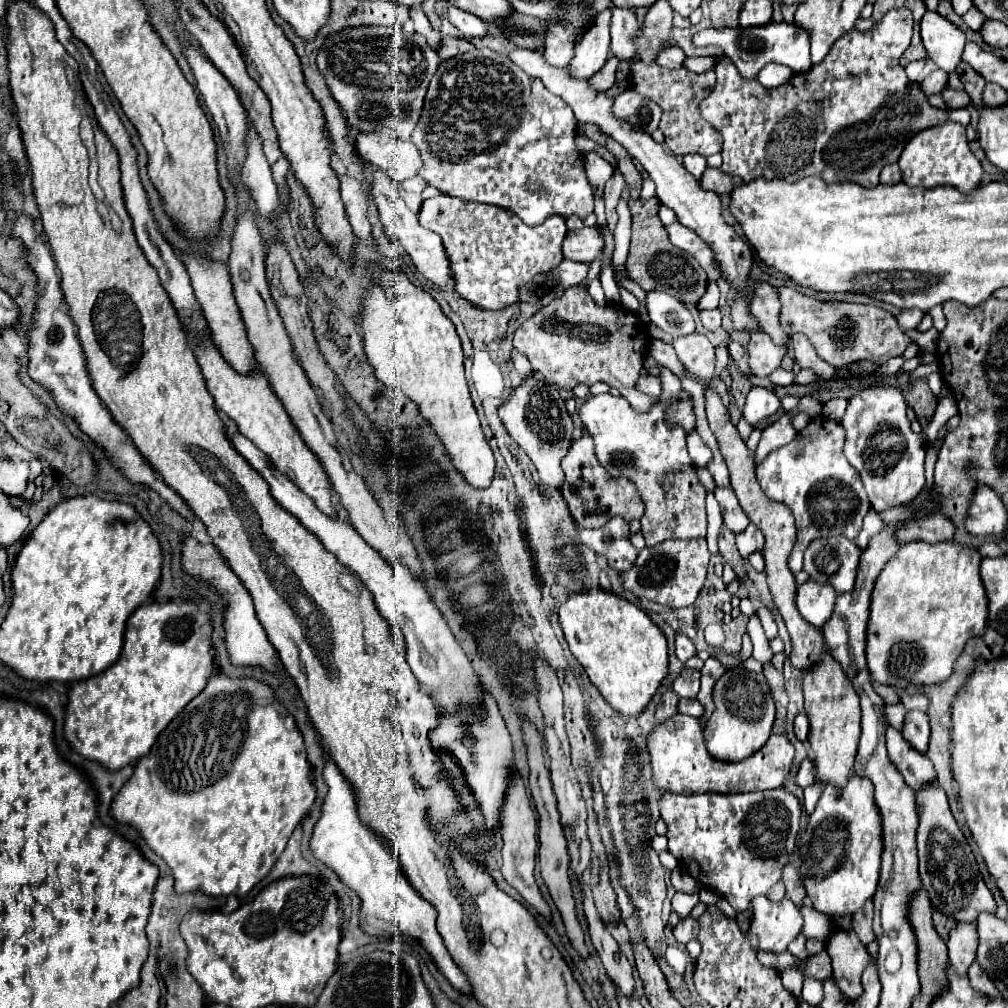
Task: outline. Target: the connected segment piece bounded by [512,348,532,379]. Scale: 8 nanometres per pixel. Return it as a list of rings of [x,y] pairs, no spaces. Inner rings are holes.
[[[513,348],[512,360],[514,362],[515,369],[517,370],[521,378],[526,379],[531,374],[531,371],[532,371],[527,358]]]

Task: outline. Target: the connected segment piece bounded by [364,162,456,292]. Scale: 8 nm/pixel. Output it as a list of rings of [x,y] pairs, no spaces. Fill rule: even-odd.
[[[364,162],[364,174],[366,178],[372,182],[372,194],[374,194],[374,200],[376,200],[376,206],[378,206],[378,212],[380,212],[380,218],[384,222],[384,228],[386,232],[396,238],[402,248],[412,256],[412,262],[414,266],[418,268],[418,272],[428,278],[434,286],[442,288],[442,290],[450,290],[450,292],[456,292],[456,282],[452,278],[452,268],[450,268],[450,260],[448,260],[448,254],[442,246],[442,238],[438,234],[432,234],[430,230],[426,232],[420,224],[418,224],[418,218],[414,212],[410,212],[410,208],[404,204],[402,196],[400,196],[400,188],[394,180],[386,178],[386,174],[382,174],[376,166],[370,166]]]

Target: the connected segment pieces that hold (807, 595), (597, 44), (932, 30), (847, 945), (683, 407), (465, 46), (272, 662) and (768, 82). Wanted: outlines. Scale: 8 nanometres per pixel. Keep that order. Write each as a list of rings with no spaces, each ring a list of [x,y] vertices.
[[[808,580],[806,584],[798,586],[796,606],[804,620],[816,628],[822,628],[832,618],[836,596],[838,594],[832,590],[832,586],[820,586],[818,582]]]
[[[610,8],[596,18],[596,22],[582,34],[574,48],[574,56],[566,66],[572,78],[590,78],[596,74],[610,56],[610,30],[608,30]]]
[[[926,12],[920,22],[920,34],[928,58],[944,72],[954,72],[962,60],[966,36],[958,26],[938,12]]]
[[[850,916],[836,918],[836,932],[830,936],[826,950],[832,958],[832,978],[836,986],[846,996],[846,1000],[854,1002],[864,994],[860,972],[864,970],[864,964],[868,964],[870,954],[850,930]]]
[[[682,400],[678,406],[672,406],[666,414],[666,420],[670,424],[680,424],[684,430],[692,432],[694,430],[694,412],[692,412],[692,404],[688,400]]]
[[[444,36],[444,42],[438,50],[440,58],[442,60],[448,60],[448,58],[454,58],[458,54],[464,54],[464,52],[470,52],[474,48],[474,44],[466,38],[452,38],[452,36]]]
[[[186,538],[184,540],[184,548],[182,548],[182,568],[192,574],[192,576],[200,576],[202,580],[210,582],[218,592],[224,594],[224,600],[228,604],[226,608],[226,620],[224,620],[224,628],[226,628],[226,648],[230,652],[230,660],[236,666],[264,666],[266,670],[276,670],[276,650],[272,648],[272,644],[266,638],[266,632],[262,628],[262,624],[256,618],[254,612],[254,604],[252,598],[248,596],[248,592],[244,590],[242,582],[238,576],[234,576],[234,572],[218,558],[216,548],[212,544],[200,544],[196,538]]]
[[[768,64],[764,66],[764,70],[760,70],[758,74],[758,82],[766,88],[776,88],[784,82],[788,82],[788,78],[792,76],[792,70],[788,70],[788,66],[780,66],[780,64]]]

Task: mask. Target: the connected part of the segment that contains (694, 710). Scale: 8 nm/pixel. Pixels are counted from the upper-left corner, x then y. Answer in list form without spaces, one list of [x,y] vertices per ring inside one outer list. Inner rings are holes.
[[[696,698],[680,700],[678,710],[680,710],[680,714],[688,714],[688,716],[694,716],[694,718],[702,718],[704,716],[704,708],[702,708],[702,704]]]

